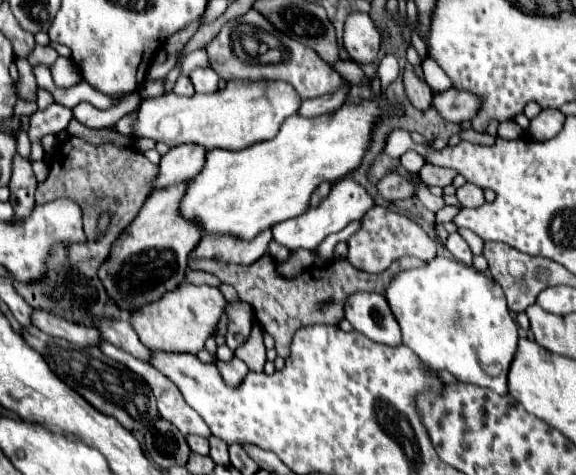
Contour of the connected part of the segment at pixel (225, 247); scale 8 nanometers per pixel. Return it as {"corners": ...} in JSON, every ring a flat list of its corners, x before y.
{"corners":[[266,229,264,233,256,235,252,241,244,241,232,235,204,233,198,247,192,251,192,257,250,265,252,261,268,253,270,239,272,239,272,229]]}

